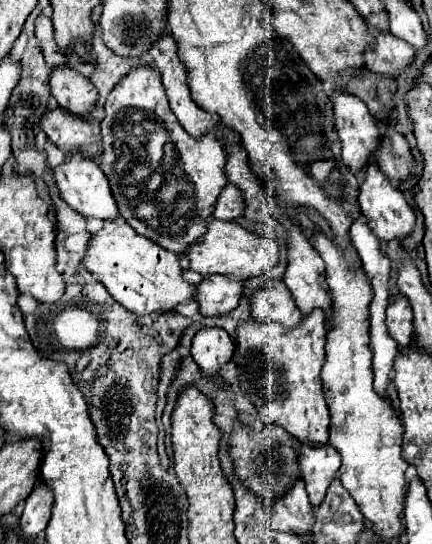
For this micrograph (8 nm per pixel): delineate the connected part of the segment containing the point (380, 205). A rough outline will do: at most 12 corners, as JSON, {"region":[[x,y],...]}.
{"region":[[376,165],[358,203],[382,241],[406,239],[414,209]]}

